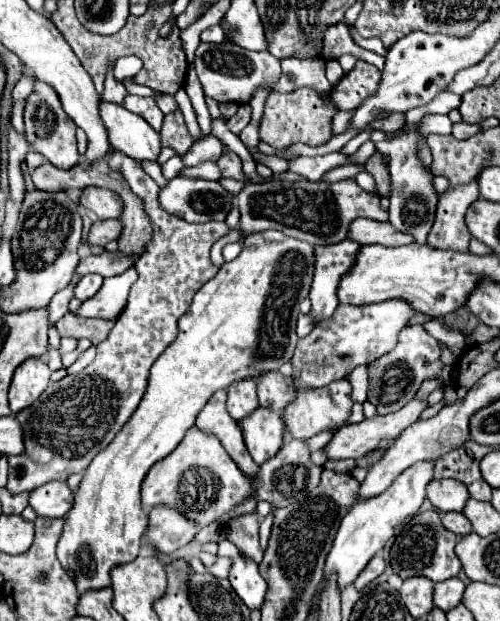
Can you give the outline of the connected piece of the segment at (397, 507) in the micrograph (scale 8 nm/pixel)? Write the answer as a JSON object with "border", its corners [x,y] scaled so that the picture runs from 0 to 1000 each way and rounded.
{"border":[[[838,742],[810,755],[762,797],[710,810],[702,816],[702,823],[686,833],[674,865],[666,871],[662,890],[650,907],[650,932],[642,936],[642,945],[650,942],[654,926],[662,919],[674,919],[682,948],[702,942],[714,932],[714,926],[730,916],[730,907],[738,907],[738,900],[766,884],[774,868],[786,865],[790,852],[814,836],[814,829],[838,826],[838,816],[850,807],[850,784],[866,771],[866,752],[870,752],[866,742]]]}

